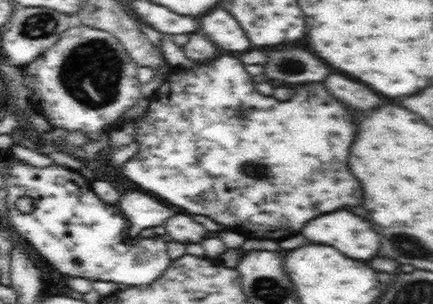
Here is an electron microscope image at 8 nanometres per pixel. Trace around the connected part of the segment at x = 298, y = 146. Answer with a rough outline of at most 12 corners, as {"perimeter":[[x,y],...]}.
{"perimeter":[[171,70],[123,174],[247,238],[361,206],[321,82]]}

